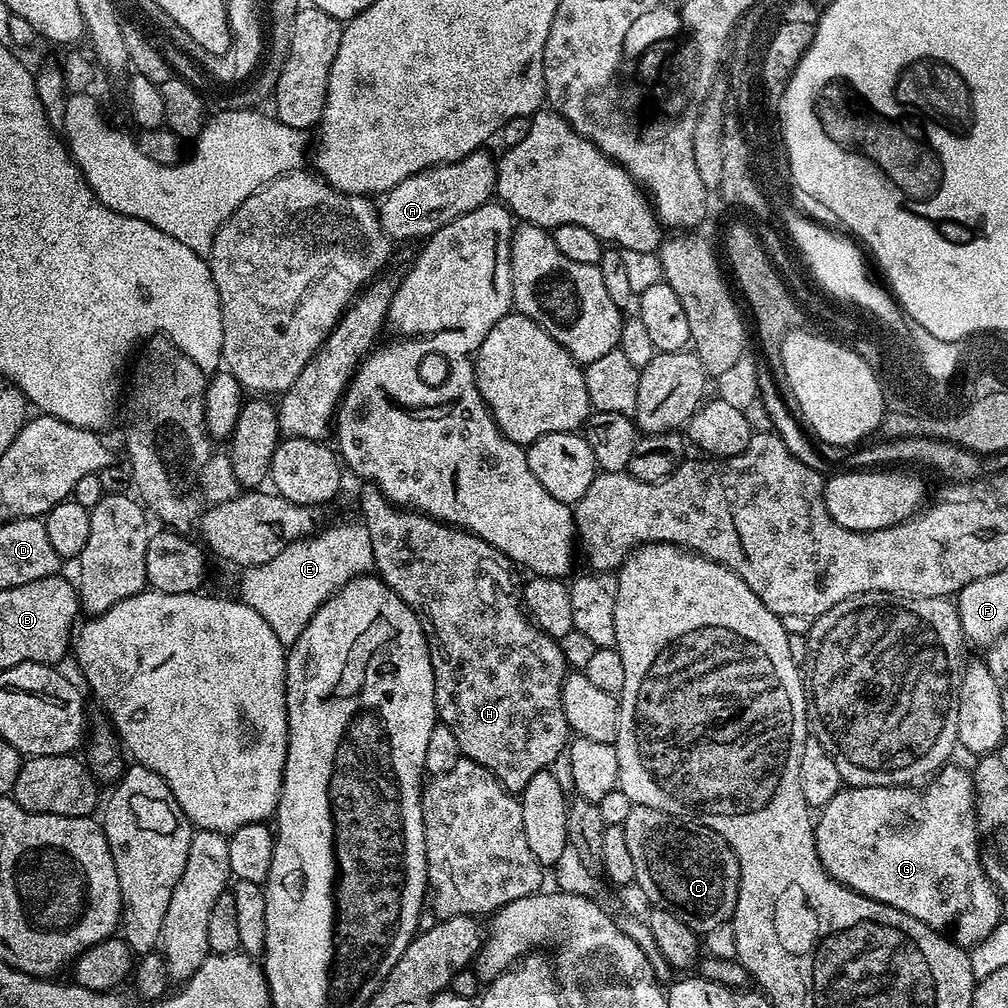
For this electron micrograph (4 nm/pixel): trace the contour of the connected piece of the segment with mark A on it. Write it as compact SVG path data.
M488 150L466 154L458 162L439 164L433 168L422 170L383 193L379 201L380 229L387 234L389 240L423 241L433 236L442 226L454 222L462 214L474 210L478 206L489 203L496 190L497 157L491 156Z

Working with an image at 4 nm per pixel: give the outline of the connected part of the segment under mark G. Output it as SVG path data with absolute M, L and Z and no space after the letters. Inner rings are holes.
M952 767L941 768L935 779L925 783L921 788L916 786L902 788L887 788L886 786L841 787L840 792L834 794L834 798L830 798L827 806L819 809L818 815L815 817L816 849L822 866L833 880L837 880L852 892L858 893L859 896L876 900L880 904L896 908L899 912L905 912L914 918L918 918L927 928L932 928L936 932L943 932L953 944L958 944L965 950L971 950L973 946L985 940L996 929L997 924L1001 923L1002 913L1000 896L997 894L996 888L988 881L988 875L984 873L984 868L980 865L981 841L978 839L976 826L976 785L973 773L969 769L967 772L964 768Z

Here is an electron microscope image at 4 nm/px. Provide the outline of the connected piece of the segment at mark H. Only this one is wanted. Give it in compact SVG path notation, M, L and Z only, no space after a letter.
M368 486L360 496L360 512L365 530L370 534L370 546L374 550L374 568L381 580L402 602L409 604L414 614L420 620L424 637L430 650L430 662L434 670L434 698L436 699L436 714L439 723L450 726L454 738L458 738L461 757L478 762L486 770L490 770L498 778L498 782L507 792L519 794L534 778L534 774L551 769L556 759L563 757L566 745L570 740L570 729L566 722L566 714L562 710L562 686L570 665L564 661L564 652L561 645L553 638L547 636L537 624L532 623L522 603L522 584L512 571L514 565L504 553L490 546L473 532L466 532L462 528L455 528L453 524L444 524L433 516L425 516L423 512L405 510L403 507L390 503L375 486Z

